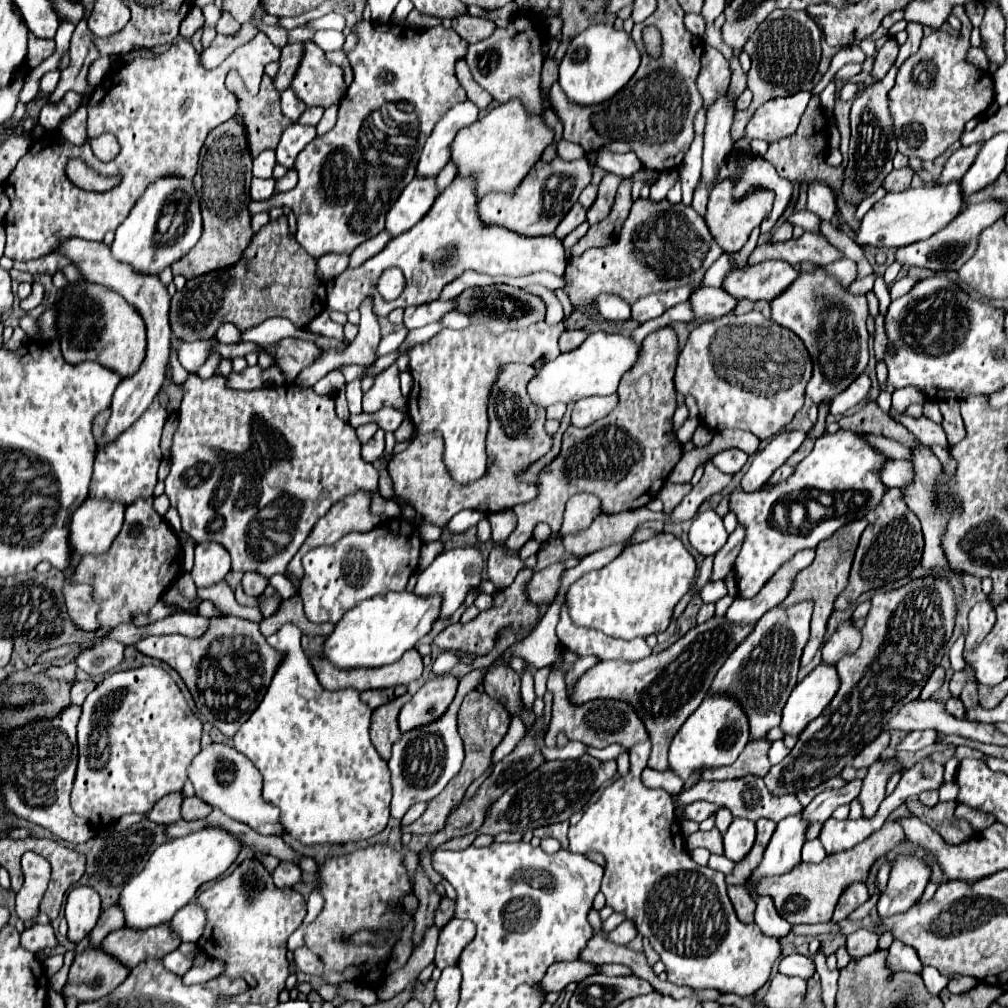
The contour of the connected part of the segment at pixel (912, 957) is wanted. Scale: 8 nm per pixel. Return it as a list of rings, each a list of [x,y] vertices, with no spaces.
[[[891,946],[889,956],[887,956],[887,966],[893,972],[905,970],[905,972],[921,974],[921,970],[923,970],[923,964],[921,964],[917,952],[913,948],[907,948],[907,946]]]

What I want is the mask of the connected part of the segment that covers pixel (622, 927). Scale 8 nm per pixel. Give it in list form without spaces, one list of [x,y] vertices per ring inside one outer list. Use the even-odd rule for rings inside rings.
[[[625,920],[623,924],[619,924],[613,932],[609,932],[607,934],[607,938],[611,940],[611,942],[615,942],[615,944],[629,944],[633,938],[637,936],[637,932],[635,932],[635,924],[631,922],[631,920]]]

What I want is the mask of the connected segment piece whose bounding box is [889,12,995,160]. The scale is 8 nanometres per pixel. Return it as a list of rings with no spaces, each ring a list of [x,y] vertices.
[[[965,12],[961,14],[961,24],[963,26],[959,36],[951,36],[949,32],[933,32],[925,36],[919,52],[909,56],[897,72],[897,82],[893,90],[889,92],[889,108],[893,114],[893,126],[897,132],[899,152],[905,156],[917,156],[921,160],[939,158],[953,142],[959,140],[959,136],[965,130],[965,124],[971,118],[981,116],[995,98],[995,84],[991,76],[975,68],[971,62],[967,62],[967,50],[971,48],[969,36],[973,26],[971,26],[971,20],[965,16]]]

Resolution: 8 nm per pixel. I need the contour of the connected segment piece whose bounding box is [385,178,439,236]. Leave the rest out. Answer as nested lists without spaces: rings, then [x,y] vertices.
[[[413,178],[401,192],[399,200],[391,206],[385,228],[391,236],[407,232],[431,210],[437,196],[439,190],[435,178]]]

